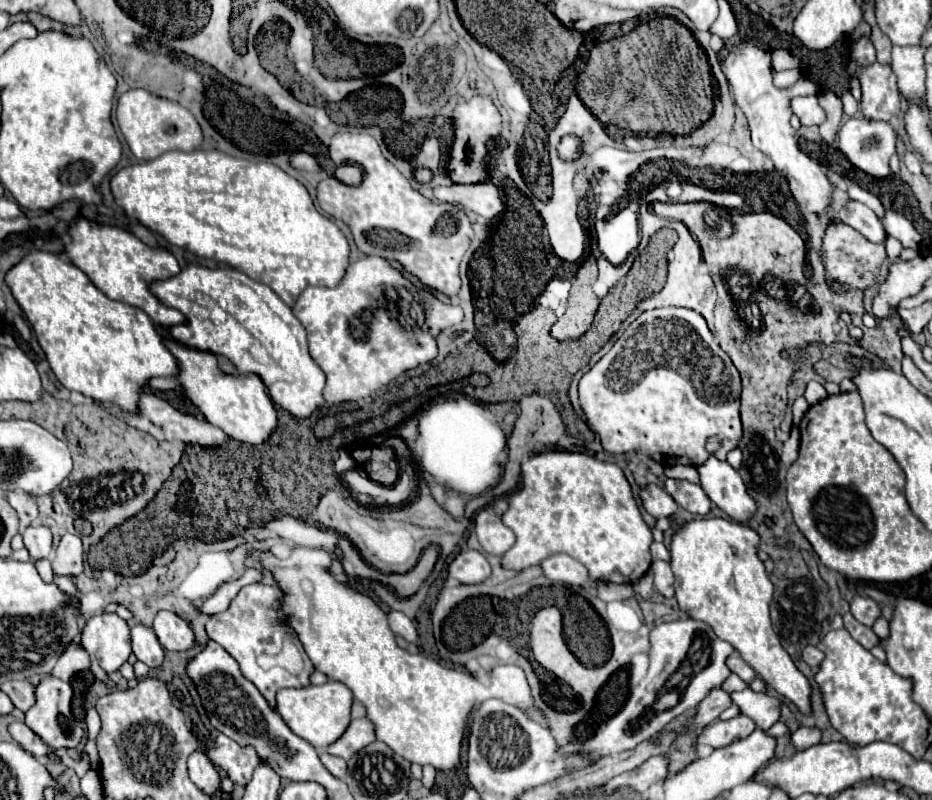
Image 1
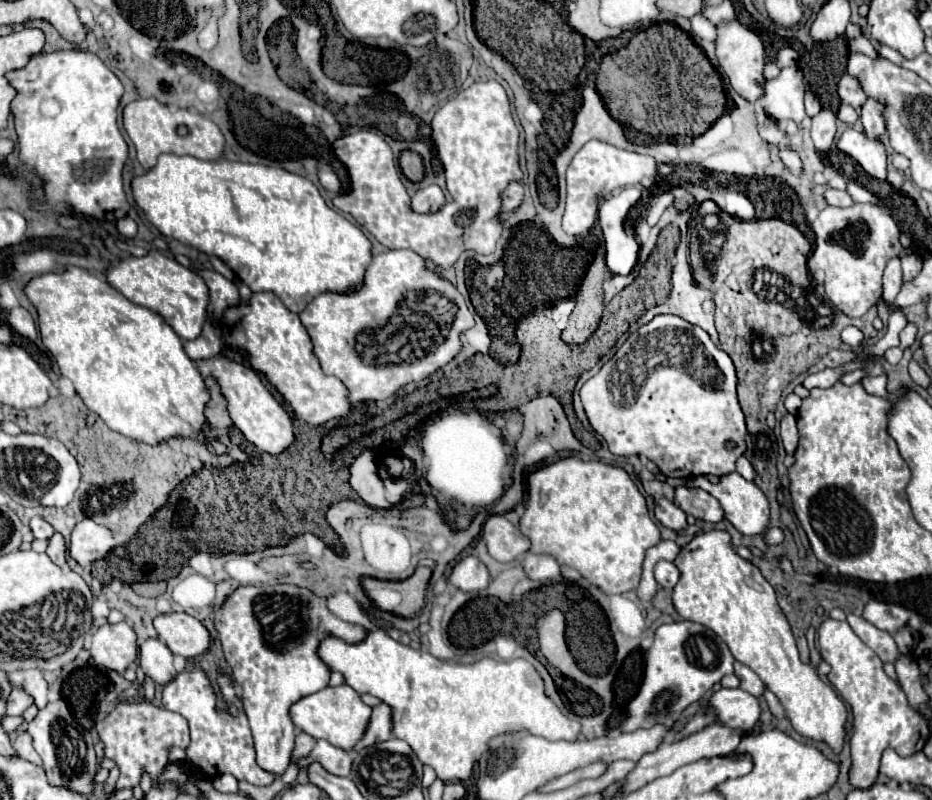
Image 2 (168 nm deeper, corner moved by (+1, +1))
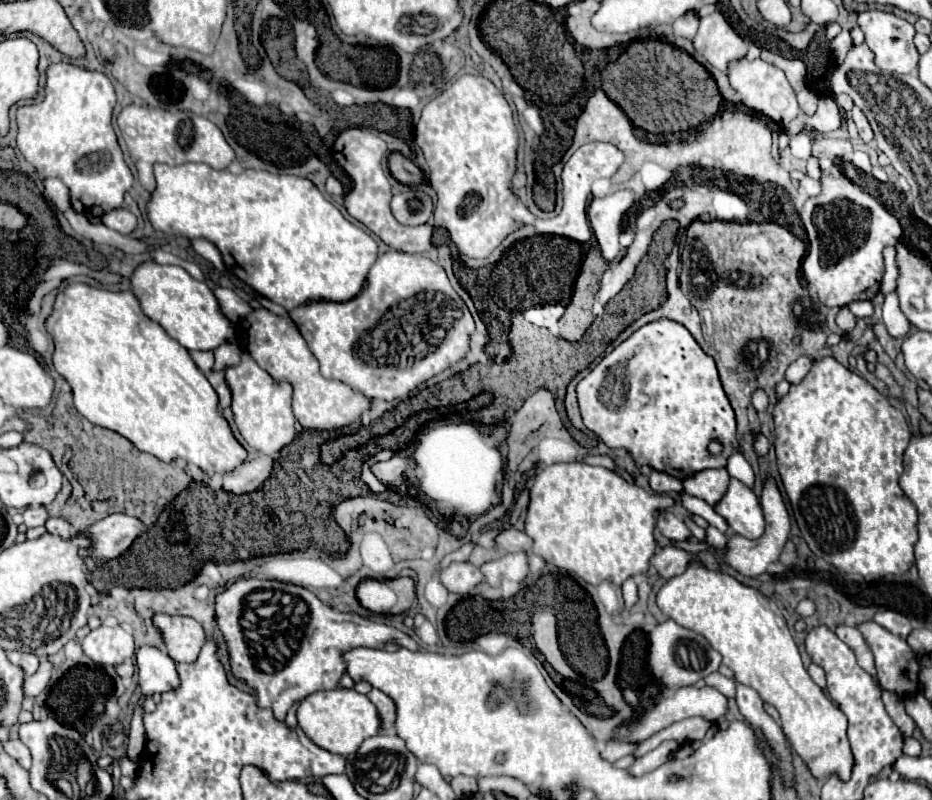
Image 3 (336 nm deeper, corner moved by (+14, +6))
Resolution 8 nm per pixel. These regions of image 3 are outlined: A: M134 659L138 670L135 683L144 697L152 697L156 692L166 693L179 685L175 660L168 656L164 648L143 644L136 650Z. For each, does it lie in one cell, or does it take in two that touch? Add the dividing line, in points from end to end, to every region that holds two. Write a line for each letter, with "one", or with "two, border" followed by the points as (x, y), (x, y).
A: one

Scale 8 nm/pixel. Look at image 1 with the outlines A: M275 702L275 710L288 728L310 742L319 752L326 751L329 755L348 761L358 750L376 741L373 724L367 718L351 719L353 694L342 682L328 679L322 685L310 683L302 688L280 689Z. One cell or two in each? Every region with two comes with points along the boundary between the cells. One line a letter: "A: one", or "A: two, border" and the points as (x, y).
A: two, border (351, 719), (344, 731), (325, 750)

